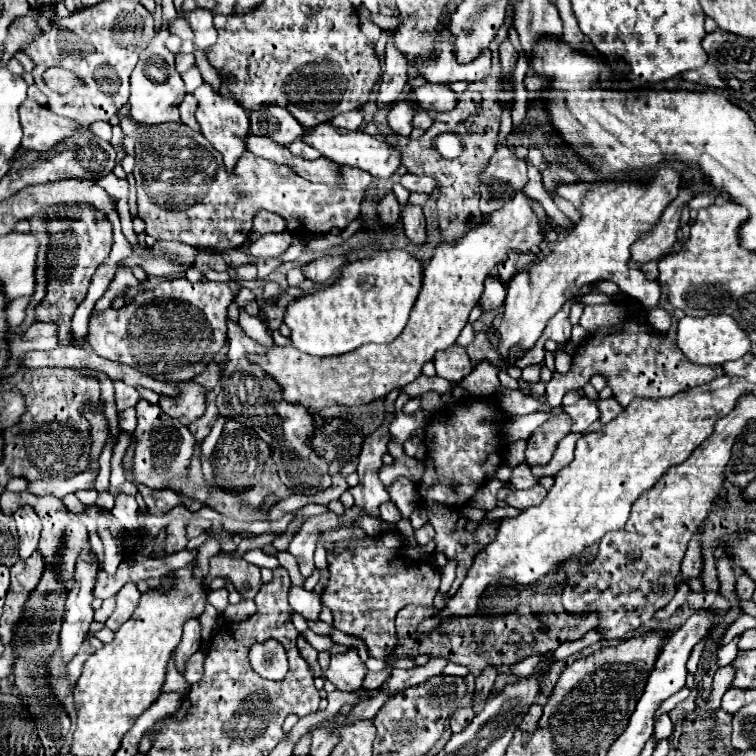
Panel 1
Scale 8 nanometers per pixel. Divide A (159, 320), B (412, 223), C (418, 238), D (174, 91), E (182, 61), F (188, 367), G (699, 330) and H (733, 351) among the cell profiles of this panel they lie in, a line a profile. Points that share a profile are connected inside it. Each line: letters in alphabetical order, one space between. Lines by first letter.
A F
B C
D
E
G H

